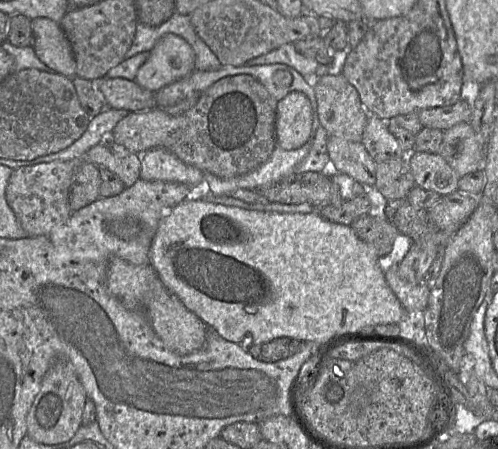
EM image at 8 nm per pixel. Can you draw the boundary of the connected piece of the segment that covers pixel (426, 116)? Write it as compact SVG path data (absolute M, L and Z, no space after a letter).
M463 98L449 106L427 108L418 112L418 117L425 128L446 131L459 123L470 122L472 107Z

